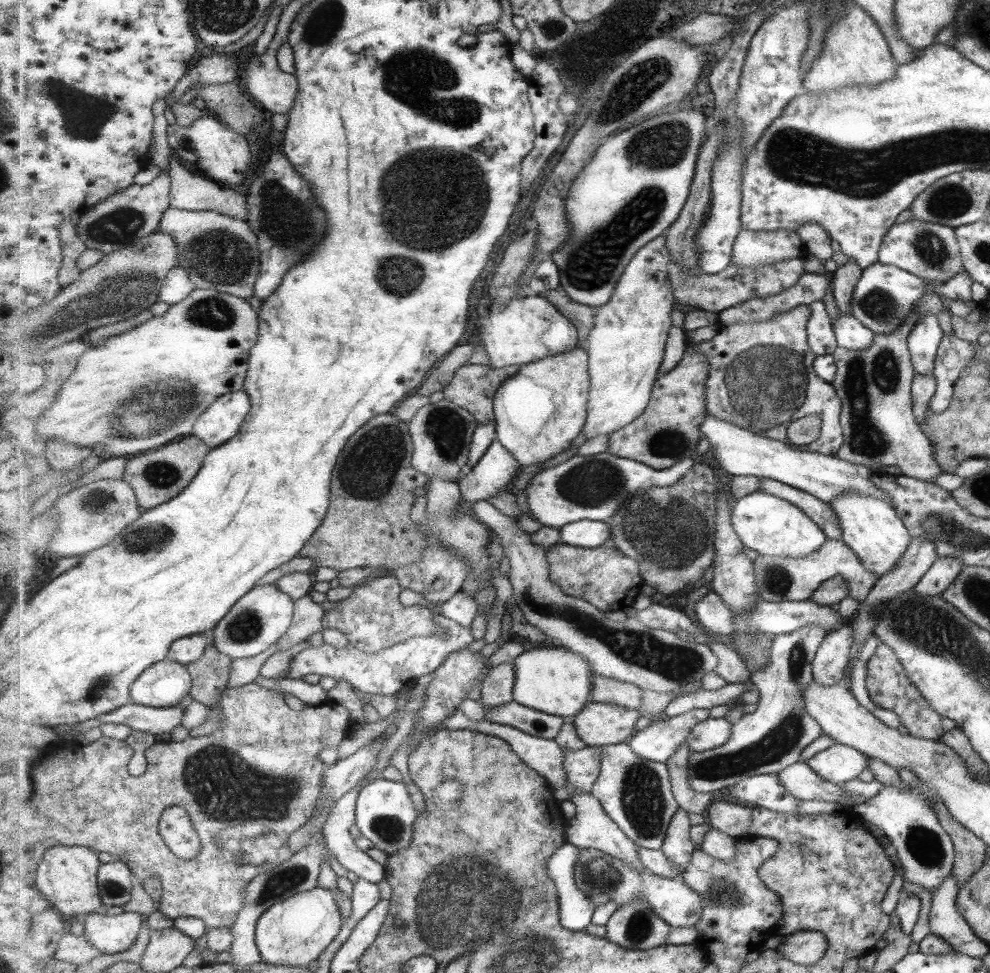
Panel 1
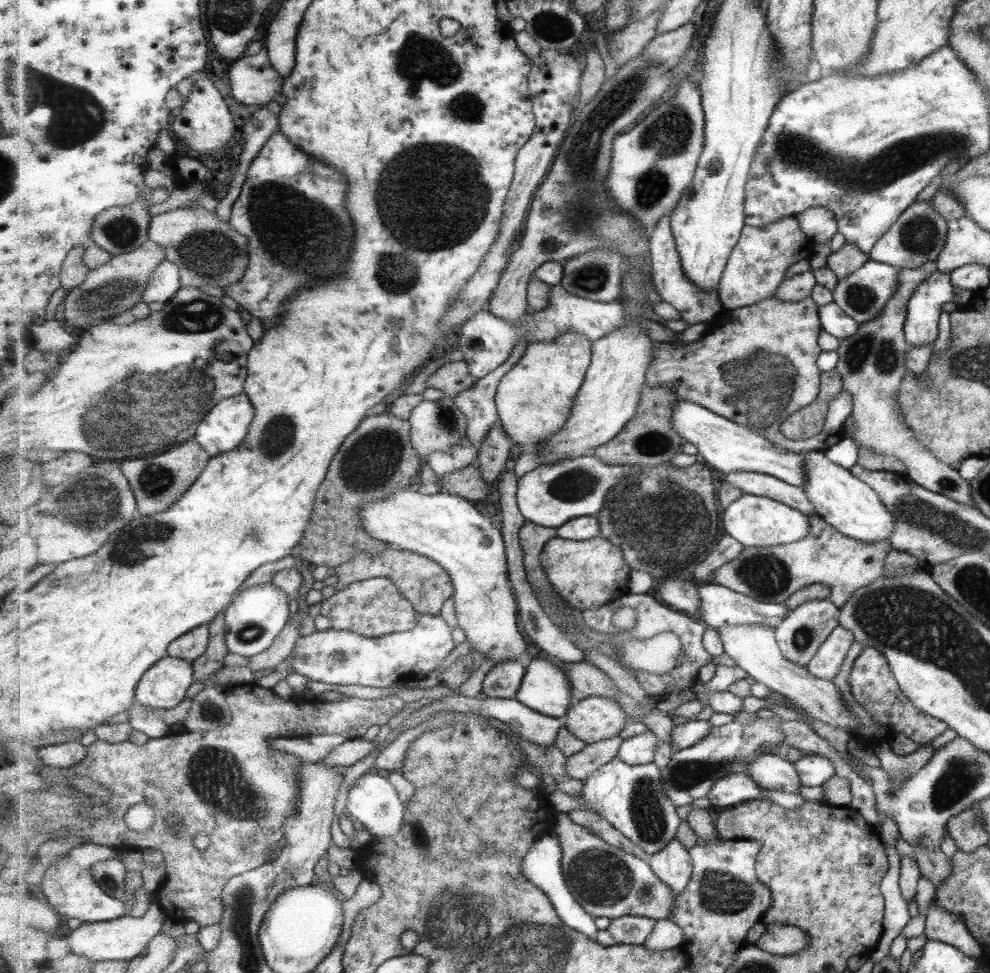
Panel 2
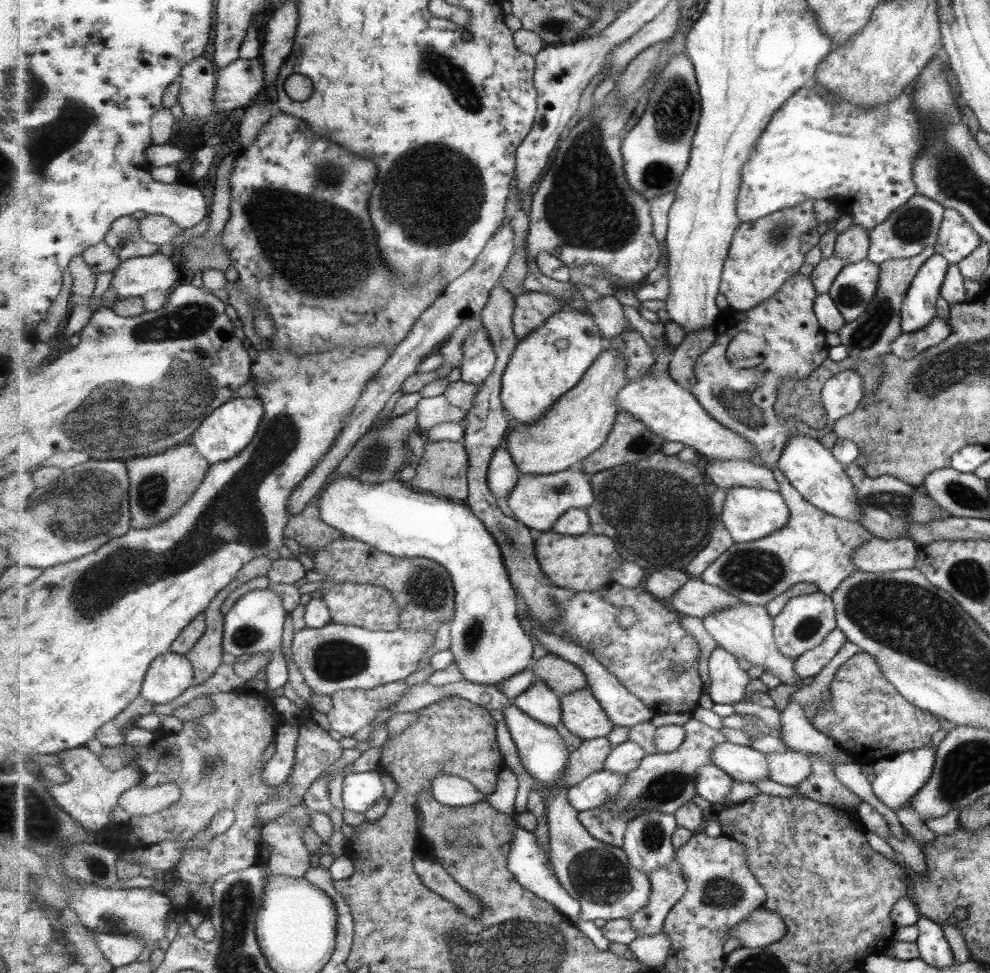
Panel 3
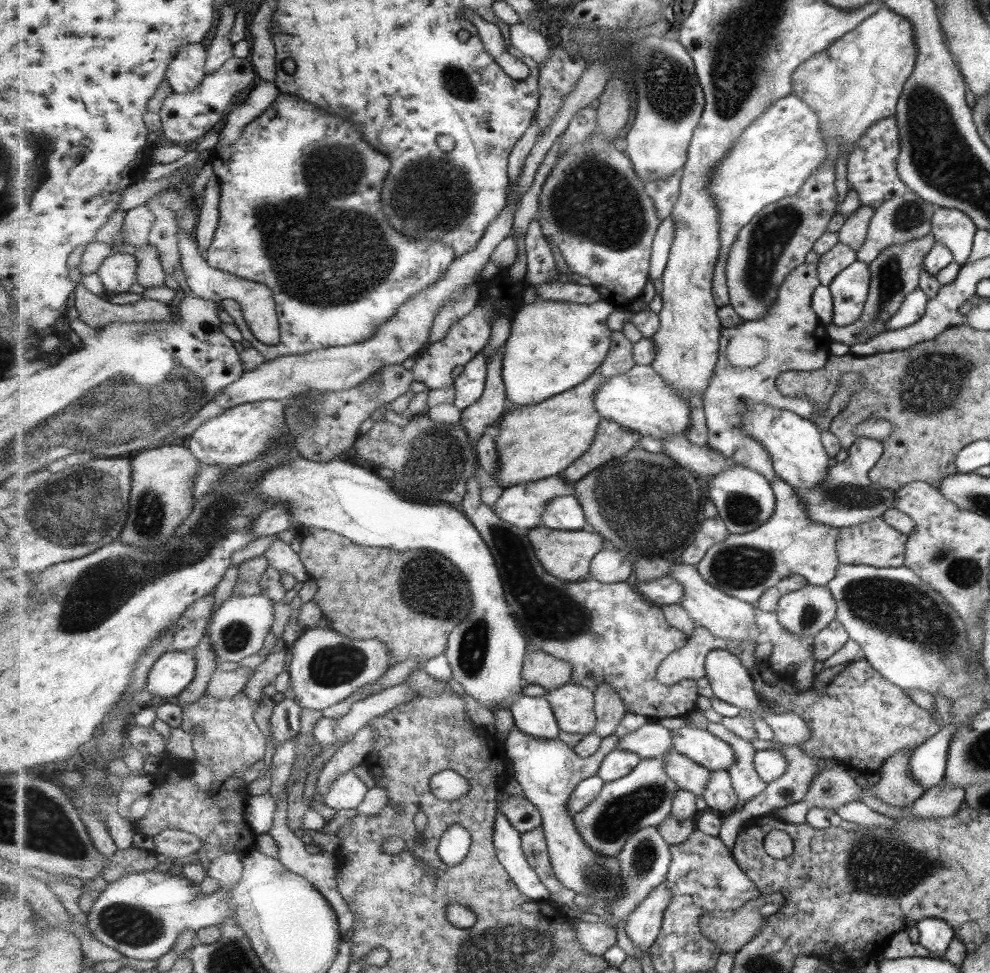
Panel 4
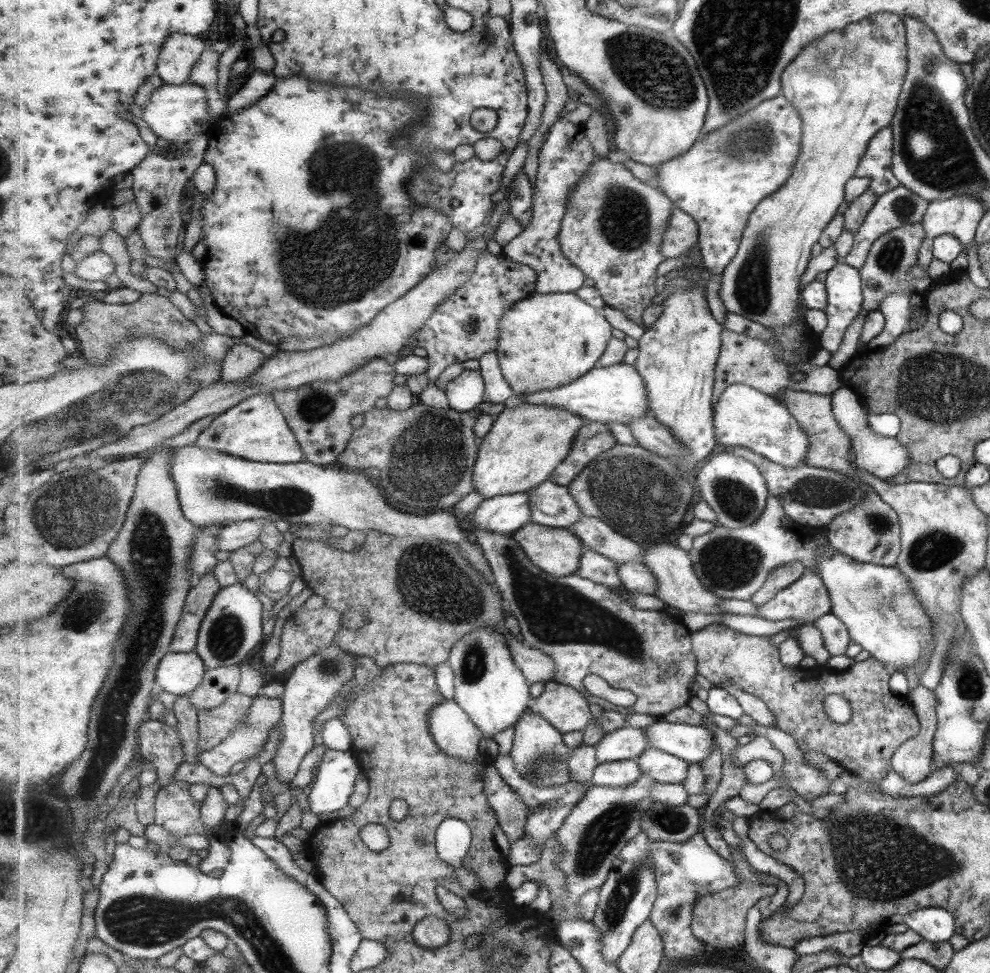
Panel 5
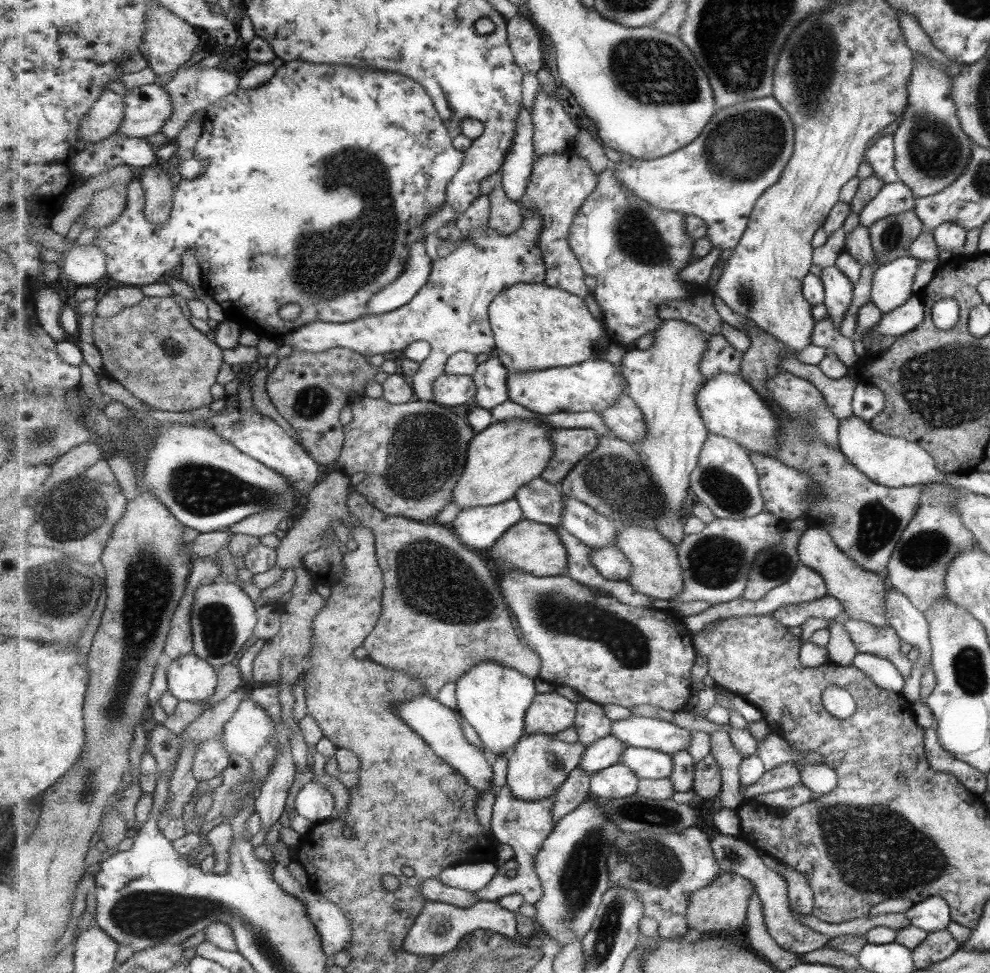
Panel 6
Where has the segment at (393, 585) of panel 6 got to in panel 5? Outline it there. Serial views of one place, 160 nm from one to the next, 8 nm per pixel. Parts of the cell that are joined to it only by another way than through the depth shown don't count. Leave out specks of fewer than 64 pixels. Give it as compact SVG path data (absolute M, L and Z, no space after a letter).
M371 530L368 533L366 543L353 551L346 551L337 548L332 545L329 541L325 539L297 539L292 543L294 556L296 560L299 561L302 567L303 574L301 578L305 583L306 587L309 587L314 594L318 594L324 598L324 602L327 608L338 610L342 615L354 608L364 608L366 612L366 617L368 618L368 623L357 630L351 630L350 628L342 627L342 629L337 633L334 644L340 646L345 652L350 652L353 655L367 656L372 658L381 668L390 667L393 664L422 664L436 670L443 663L447 662L450 658L450 654L454 644L459 642L467 633L472 630L481 627L495 627L500 633L503 633L509 641L511 652L513 653L516 664L520 669L522 669L523 674L529 683L535 684L537 682L551 682L555 678L556 673L556 662L545 652L541 652L539 649L529 646L524 640L518 637L512 636L510 632L505 627L505 614L506 609L505 601L501 598L501 593L495 592L493 590L493 585L487 581L487 579L482 577L482 573L467 561L465 554L458 549L458 546L446 542L443 540L438 540L438 538L399 538L393 536L392 534L387 534L386 532L379 532L378 530Z

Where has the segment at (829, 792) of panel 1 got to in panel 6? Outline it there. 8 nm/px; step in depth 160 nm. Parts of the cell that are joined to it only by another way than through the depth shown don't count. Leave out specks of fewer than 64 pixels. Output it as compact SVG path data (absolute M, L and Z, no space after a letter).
M643 715L615 721L612 734L625 741L629 747L654 749L671 756L688 750L693 738L692 731L673 722Z

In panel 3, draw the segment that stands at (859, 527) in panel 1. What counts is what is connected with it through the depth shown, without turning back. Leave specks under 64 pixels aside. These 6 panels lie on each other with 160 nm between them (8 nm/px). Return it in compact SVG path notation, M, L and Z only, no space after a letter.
M793 433L790 443L786 446L784 454L777 462L777 468L781 469L796 489L811 504L830 513L831 516L841 520L856 522L860 518L858 506L858 492L850 477L847 476L845 466L835 460L833 453L821 443L819 439L805 437Z

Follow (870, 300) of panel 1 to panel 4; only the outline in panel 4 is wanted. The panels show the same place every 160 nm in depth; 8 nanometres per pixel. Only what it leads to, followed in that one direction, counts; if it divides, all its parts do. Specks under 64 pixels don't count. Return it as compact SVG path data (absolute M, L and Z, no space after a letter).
M857 259L836 274L828 285L833 298L833 325L850 325L862 315L862 308L869 295L869 285L869 265Z

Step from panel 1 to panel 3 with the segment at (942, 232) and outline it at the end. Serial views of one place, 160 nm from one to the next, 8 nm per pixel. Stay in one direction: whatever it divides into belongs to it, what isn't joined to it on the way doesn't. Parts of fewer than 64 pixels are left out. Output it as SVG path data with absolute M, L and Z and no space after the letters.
M913 195L897 211L893 211L881 224L870 230L869 251L866 259L879 265L895 258L911 258L928 246L934 247L944 210L942 204L931 200L930 197Z

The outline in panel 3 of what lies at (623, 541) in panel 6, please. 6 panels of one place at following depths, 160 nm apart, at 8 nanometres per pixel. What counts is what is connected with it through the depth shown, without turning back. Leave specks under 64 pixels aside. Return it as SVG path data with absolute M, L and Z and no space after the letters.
M741 602L703 618L703 624L717 642L717 646L754 664L754 672L772 672L780 682L787 686L803 680L803 677L796 673L795 660L785 656L779 650L774 633L774 617L770 615L766 606Z

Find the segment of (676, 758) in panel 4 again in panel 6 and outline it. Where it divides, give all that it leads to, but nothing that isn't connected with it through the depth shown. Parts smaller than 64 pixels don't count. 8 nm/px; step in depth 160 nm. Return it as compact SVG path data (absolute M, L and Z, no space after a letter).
M625 746L625 753L619 764L629 766L641 779L662 780L671 779L673 775L673 757L667 753L647 748Z

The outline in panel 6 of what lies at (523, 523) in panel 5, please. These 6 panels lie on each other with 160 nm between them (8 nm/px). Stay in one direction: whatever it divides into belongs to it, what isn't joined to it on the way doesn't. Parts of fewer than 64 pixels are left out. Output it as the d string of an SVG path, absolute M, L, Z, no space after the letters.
M513 500L478 507L465 507L452 522L454 532L469 549L491 550L510 528L524 519L522 505Z

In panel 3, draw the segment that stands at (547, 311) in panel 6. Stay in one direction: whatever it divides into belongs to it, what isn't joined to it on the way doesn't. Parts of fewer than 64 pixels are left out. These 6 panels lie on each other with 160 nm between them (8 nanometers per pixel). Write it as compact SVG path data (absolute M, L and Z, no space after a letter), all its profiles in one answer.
M566 308L549 318L547 323L535 328L535 332L519 342L503 377L503 407L513 419L518 420L521 424L537 423L539 419L543 419L548 414L548 410L551 410L563 395L582 382L583 376L606 349L605 342L606 338L603 337L602 329L598 327L595 317L591 317L591 314Z

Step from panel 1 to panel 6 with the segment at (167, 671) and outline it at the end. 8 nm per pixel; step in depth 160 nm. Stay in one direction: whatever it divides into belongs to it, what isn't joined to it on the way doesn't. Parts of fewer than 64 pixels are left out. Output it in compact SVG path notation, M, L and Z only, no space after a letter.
M195 653L176 658L168 666L168 685L180 701L206 701L218 687L218 671Z

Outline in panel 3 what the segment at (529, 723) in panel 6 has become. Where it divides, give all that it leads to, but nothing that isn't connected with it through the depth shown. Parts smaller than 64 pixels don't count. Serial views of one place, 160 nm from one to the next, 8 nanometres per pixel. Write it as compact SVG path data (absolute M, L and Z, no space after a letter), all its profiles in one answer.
M583 688L562 695L564 715L562 722L584 740L609 736L616 727L603 705L595 698L591 688Z

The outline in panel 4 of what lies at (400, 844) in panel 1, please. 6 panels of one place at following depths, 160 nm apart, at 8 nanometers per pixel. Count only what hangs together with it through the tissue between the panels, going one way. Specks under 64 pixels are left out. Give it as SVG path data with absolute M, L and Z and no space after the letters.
M349 771L331 787L324 801L327 806L336 811L352 810L365 802L367 792L369 792L367 784L355 772Z

